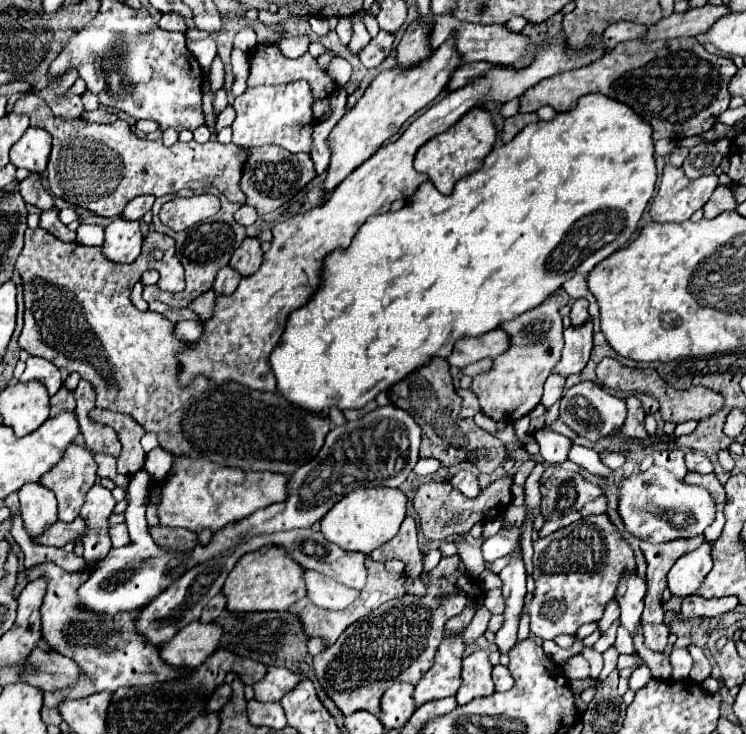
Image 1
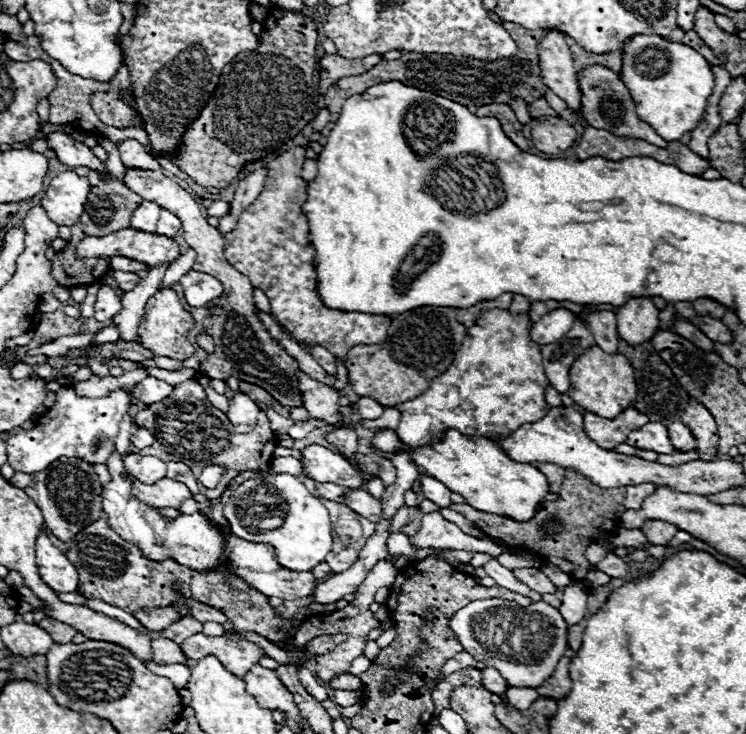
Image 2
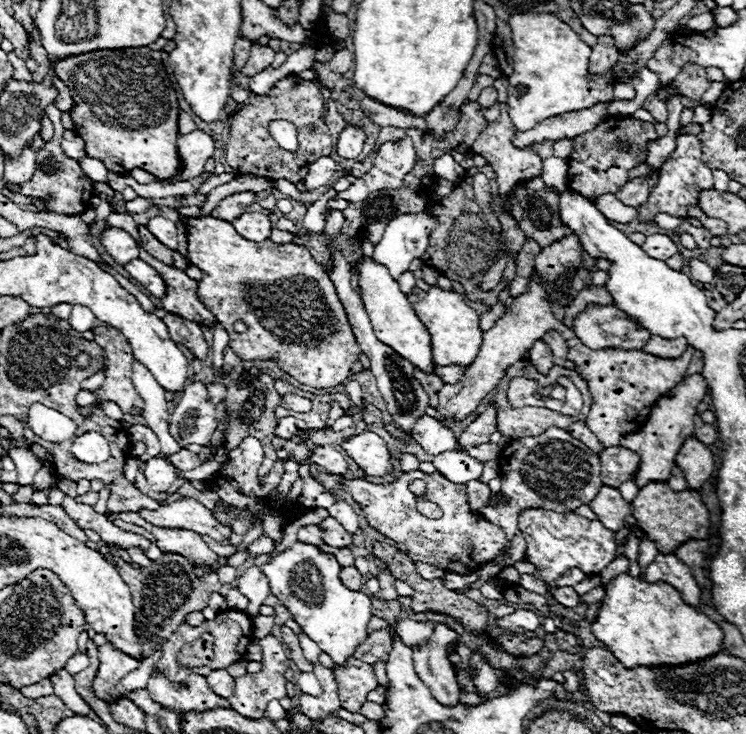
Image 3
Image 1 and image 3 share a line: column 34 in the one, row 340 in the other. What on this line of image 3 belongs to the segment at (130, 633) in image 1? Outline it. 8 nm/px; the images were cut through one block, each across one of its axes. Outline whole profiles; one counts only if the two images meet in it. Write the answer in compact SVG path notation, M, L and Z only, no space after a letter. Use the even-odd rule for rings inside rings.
M578 338L568 342L568 360L576 364L576 372L586 380L592 406L586 416L588 428L596 434L604 448L618 446L618 438L630 432L638 432L644 426L652 406L668 390L672 390L686 374L686 368L692 360L692 346L680 358L658 358L646 354L644 350L622 350L622 348L604 348L592 350L584 346Z

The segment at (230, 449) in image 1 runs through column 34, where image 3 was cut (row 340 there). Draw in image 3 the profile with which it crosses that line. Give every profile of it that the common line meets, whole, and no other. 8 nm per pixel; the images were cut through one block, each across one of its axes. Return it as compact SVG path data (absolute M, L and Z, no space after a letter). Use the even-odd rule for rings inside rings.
M202 216L190 218L188 258L206 274L198 282L200 302L226 328L230 336L230 348L238 354L240 360L276 360L286 374L294 376L300 384L314 388L334 388L348 378L348 370L352 362L360 358L362 350L358 348L332 280L324 272L324 268L314 262L306 246L294 242L276 244L270 238L264 242L252 242L236 234L230 222ZM236 320L246 322L248 332L236 334Z

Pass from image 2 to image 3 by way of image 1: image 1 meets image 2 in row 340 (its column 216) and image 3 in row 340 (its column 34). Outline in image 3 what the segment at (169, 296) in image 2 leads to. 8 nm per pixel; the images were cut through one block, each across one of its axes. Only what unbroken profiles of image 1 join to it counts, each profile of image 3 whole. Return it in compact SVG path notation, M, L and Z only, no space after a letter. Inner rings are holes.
M96 326L94 330L94 340L106 350L106 380L100 390L94 394L100 400L110 400L120 406L124 414L142 414L144 400L136 392L130 376L132 376L132 364L134 364L134 354L128 344L128 340L110 326Z

